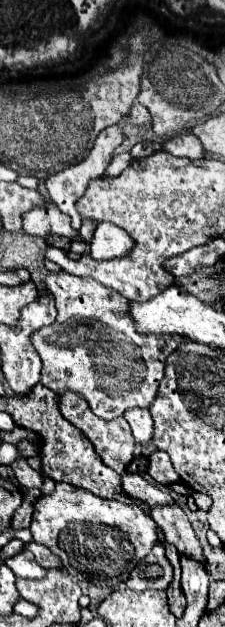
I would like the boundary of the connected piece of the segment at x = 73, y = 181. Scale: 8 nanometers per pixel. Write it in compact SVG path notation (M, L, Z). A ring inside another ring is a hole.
M112 125L112 127L104 129L104 131L98 135L98 139L96 139L92 151L90 151L80 163L76 163L76 165L72 165L72 167L66 167L64 171L58 171L58 173L54 173L52 177L48 177L48 179L44 181L50 199L60 207L62 213L66 213L66 215L72 217L72 225L76 225L78 229L80 229L80 215L76 213L74 203L84 195L84 191L86 191L86 187L88 187L88 183L90 183L92 179L102 177L104 169L108 167L110 159L114 157L114 151L116 151L116 147L122 143L122 139L124 139L124 135L122 135L122 127L120 127L120 125Z

